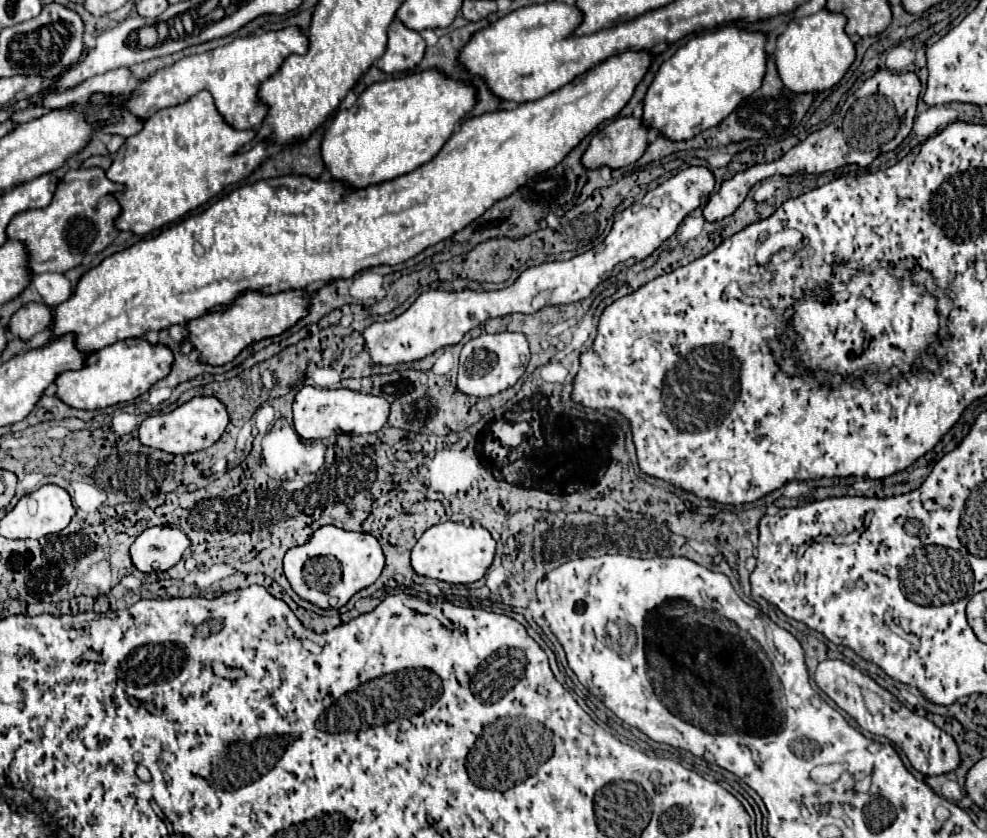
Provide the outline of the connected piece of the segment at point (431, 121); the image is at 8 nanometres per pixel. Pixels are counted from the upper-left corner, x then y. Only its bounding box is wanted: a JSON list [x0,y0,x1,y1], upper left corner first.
[322,69,476,187]

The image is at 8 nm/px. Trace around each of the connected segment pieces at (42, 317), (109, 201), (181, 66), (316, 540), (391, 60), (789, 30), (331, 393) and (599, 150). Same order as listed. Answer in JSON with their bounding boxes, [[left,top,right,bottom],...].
[[8,303,52,341],[8,169,124,275],[126,27,308,129],[284,525,384,609],[376,19,426,73],[774,9,854,93],[294,387,390,439],[582,117,648,169]]

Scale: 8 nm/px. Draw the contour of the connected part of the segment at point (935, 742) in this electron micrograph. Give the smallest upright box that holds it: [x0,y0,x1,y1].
[814,659,960,775]

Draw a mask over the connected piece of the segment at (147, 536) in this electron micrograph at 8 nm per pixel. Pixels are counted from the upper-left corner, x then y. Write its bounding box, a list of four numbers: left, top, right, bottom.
[130,525,188,571]

